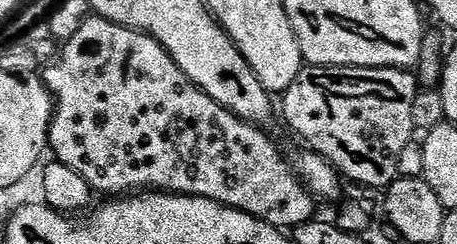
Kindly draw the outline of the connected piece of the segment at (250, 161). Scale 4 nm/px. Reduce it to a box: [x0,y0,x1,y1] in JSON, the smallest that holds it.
[43,16,315,228]

